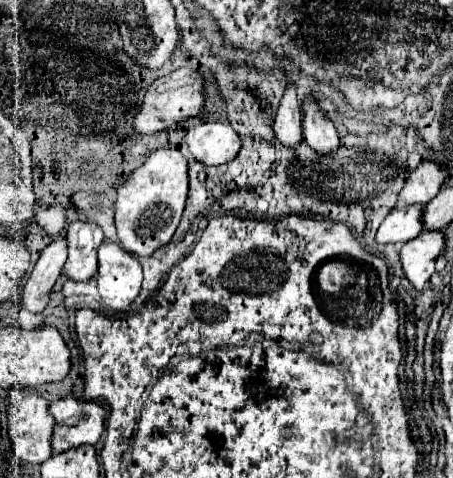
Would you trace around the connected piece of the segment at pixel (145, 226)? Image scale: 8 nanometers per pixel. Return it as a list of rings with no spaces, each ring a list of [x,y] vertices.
[[[156,150],[118,188],[116,230],[122,248],[136,256],[150,256],[166,246],[180,222],[188,194],[188,164],[178,150]]]

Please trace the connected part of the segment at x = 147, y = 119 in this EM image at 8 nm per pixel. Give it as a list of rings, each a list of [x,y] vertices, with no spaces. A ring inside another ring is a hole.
[[[178,68],[172,74],[154,80],[152,86],[146,90],[142,110],[134,118],[132,130],[136,134],[154,134],[158,130],[170,128],[172,124],[178,124],[192,116],[198,116],[198,112],[202,110],[202,102],[204,102],[204,94],[202,94],[200,74],[190,68]]]

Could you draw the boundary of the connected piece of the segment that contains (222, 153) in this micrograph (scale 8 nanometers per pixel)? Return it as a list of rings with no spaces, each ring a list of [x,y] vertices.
[[[204,122],[188,130],[186,142],[194,158],[206,166],[220,166],[236,158],[240,138],[230,124]]]

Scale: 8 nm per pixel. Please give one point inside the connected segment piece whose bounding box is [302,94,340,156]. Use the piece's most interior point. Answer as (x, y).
(319, 133)

